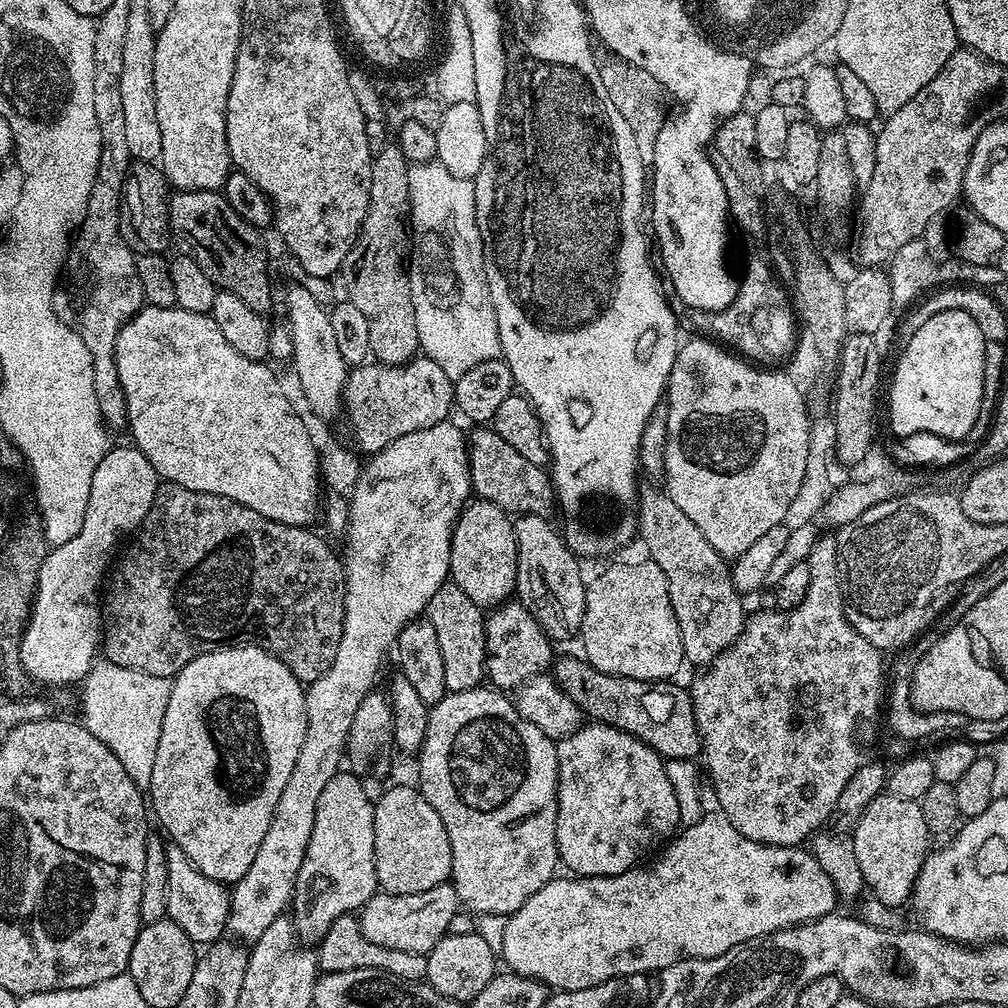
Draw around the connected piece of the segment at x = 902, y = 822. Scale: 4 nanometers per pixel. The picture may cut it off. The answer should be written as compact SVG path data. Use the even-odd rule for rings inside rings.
M881 794L866 806L858 826L852 829L850 839L867 891L873 892L888 908L907 905L912 899L924 860L930 851L930 833L926 818L922 818L919 803L906 798Z

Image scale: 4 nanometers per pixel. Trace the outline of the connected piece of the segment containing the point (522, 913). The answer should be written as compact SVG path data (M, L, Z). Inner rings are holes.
M719 810L705 811L699 820L689 823L652 862L653 864L649 868L637 866L630 869L629 872L623 872L617 876L576 876L575 878L568 878L572 880L553 878L546 886L542 886L542 890L538 890L538 894L530 897L517 912L512 913L511 916L505 919L504 937L502 938L503 963L505 960L508 963L505 965L516 975L525 976L531 980L539 980L541 984L556 992L586 990L599 984L605 984L606 981L613 980L616 976L629 976L635 972L645 974L653 972L652 974L656 974L663 969L669 968L671 964L679 960L705 960L711 956L721 956L726 954L726 950L744 944L748 940L777 932L783 928L790 928L793 924L807 924L823 916L833 915L837 911L838 897L834 882L830 882L826 870L822 870L822 866L818 866L818 862L807 847L783 848L773 844L754 842L750 838L743 836L738 830L734 830L730 818L726 818L726 814Z

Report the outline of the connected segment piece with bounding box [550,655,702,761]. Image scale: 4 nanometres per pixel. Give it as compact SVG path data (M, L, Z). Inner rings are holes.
M576 656L555 657L550 672L556 684L580 707L589 721L609 724L629 732L650 746L665 761L690 760L702 750L700 731L694 718L691 693L666 680L639 680L618 674L606 674L587 660Z

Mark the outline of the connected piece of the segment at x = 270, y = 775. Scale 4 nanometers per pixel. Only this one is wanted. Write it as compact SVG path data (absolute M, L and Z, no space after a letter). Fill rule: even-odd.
M225 646L214 652L207 652L194 662L190 662L172 680L170 702L166 702L166 714L162 718L162 734L158 738L158 754L154 754L154 775L150 777L150 786L146 790L150 797L150 808L154 820L168 831L167 839L176 844L186 854L186 858L206 878L217 880L219 884L231 886L237 884L250 870L254 862L254 854L258 854L258 846L262 846L262 838L266 838L266 830L270 830L270 818L274 814L274 806L278 806L278 798L282 798L282 789L290 782L290 774L298 762L298 754L302 750L302 742L306 734L306 695L305 685L301 684L294 674L278 658L269 652L251 646Z

